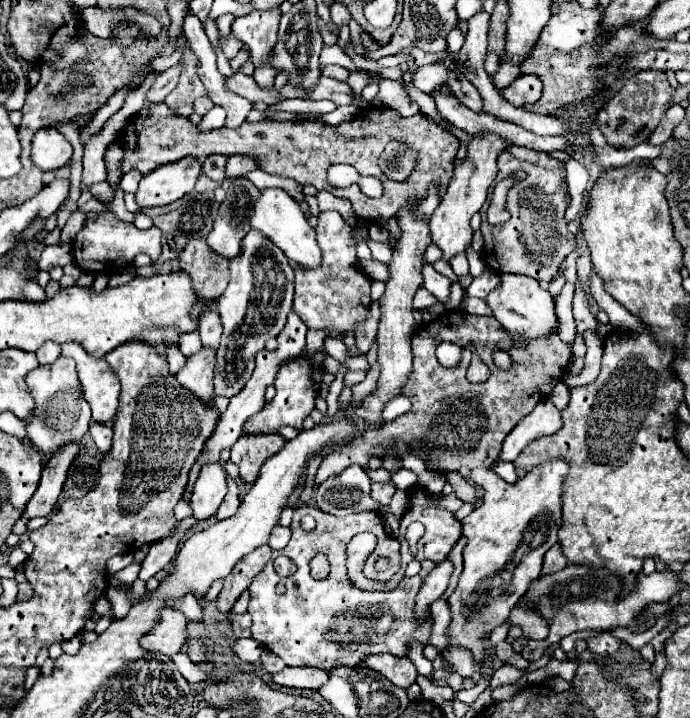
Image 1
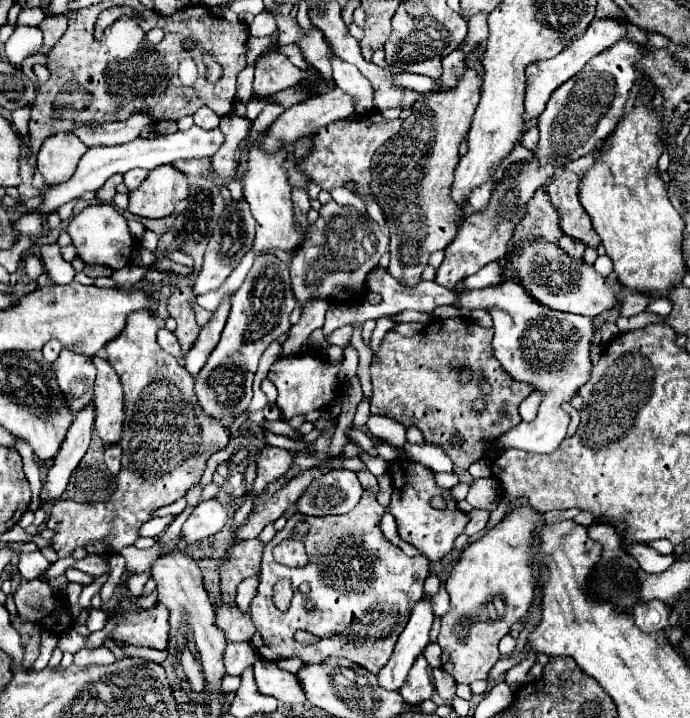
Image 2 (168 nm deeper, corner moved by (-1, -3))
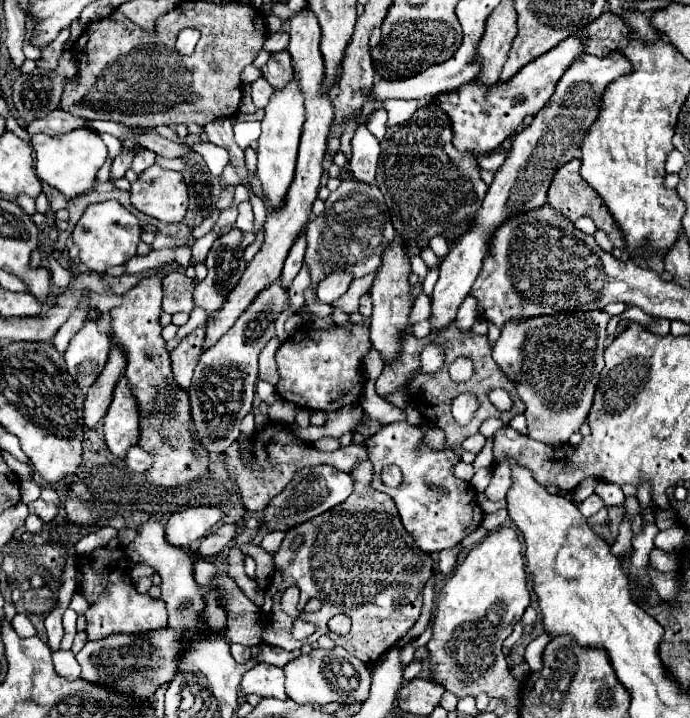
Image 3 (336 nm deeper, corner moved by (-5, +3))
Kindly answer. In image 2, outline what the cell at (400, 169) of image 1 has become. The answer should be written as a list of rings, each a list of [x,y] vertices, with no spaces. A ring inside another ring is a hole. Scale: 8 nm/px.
[[[467,56],[463,58],[465,74],[457,82],[455,88],[443,92],[443,94],[429,94],[425,100],[419,100],[413,104],[413,112],[403,120],[401,130],[385,142],[377,154],[373,156],[371,166],[371,192],[375,194],[377,204],[381,206],[387,226],[391,232],[391,262],[389,262],[389,274],[397,280],[405,278],[409,286],[415,286],[421,282],[421,272],[427,266],[427,260],[433,252],[443,250],[457,234],[459,226],[453,222],[455,208],[453,198],[449,198],[449,186],[453,184],[453,170],[459,162],[459,144],[465,140],[465,134],[469,132],[477,102],[479,102],[479,88],[481,88],[481,74],[471,70],[467,66]]]

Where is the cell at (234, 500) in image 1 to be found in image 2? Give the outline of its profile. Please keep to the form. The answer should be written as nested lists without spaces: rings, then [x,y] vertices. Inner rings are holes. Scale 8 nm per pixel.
[[[265,446],[257,456],[257,480],[255,480],[255,496],[259,496],[265,484],[275,482],[277,478],[285,476],[293,466],[295,450]]]

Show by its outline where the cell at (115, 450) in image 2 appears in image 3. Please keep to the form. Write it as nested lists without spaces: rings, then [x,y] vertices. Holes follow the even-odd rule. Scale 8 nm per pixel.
[[[131,446],[131,448],[127,450],[125,464],[127,464],[127,468],[129,468],[131,472],[145,472],[151,462],[153,462],[153,458],[151,458],[145,450],[141,450],[141,448],[137,448],[137,446]]]

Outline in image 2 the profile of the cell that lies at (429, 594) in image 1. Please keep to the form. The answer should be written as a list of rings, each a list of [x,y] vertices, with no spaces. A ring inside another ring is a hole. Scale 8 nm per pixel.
[[[429,574],[423,586],[427,598],[419,600],[419,604],[413,608],[405,630],[399,634],[399,640],[393,650],[393,658],[389,658],[389,662],[377,672],[377,682],[381,688],[399,690],[405,684],[415,658],[429,644],[429,628],[433,624],[431,598],[439,592],[439,586],[441,580],[435,574]]]

